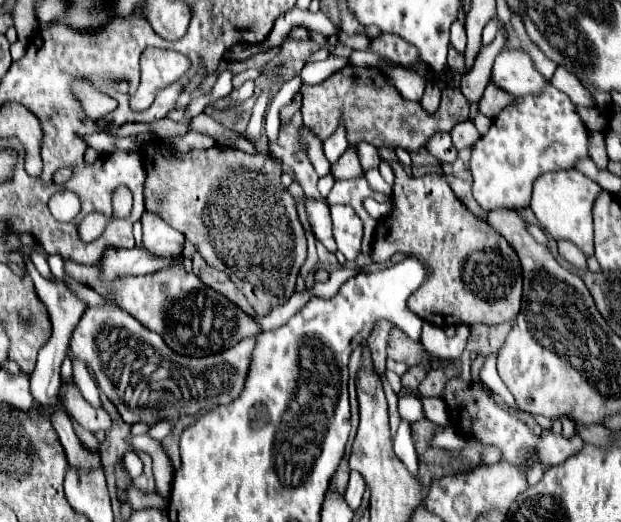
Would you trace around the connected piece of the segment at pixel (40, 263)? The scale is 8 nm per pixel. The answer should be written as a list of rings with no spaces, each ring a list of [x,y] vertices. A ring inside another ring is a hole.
[[[31,250],[31,262],[35,264],[35,268],[41,272],[41,276],[45,276],[45,278],[53,278],[53,274],[51,274],[51,270],[49,270],[49,266],[47,266],[47,260],[45,260],[45,256],[41,256],[39,252],[35,252],[35,250]]]

